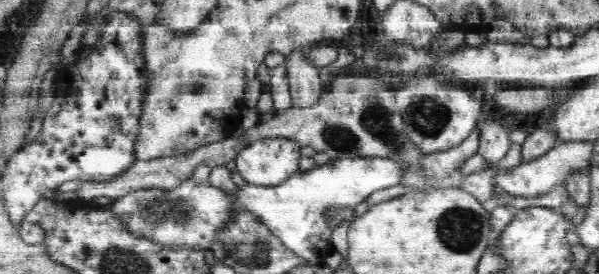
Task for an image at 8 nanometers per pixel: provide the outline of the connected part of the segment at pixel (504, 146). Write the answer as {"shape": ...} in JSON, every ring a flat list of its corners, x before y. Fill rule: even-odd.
{"shape":[[492,117,489,119,489,123,483,127,480,152,485,159,490,161,490,167,496,167,497,162,505,157,507,151,509,151,509,147,511,147,509,133,509,129,505,129,505,127,495,122]]}

